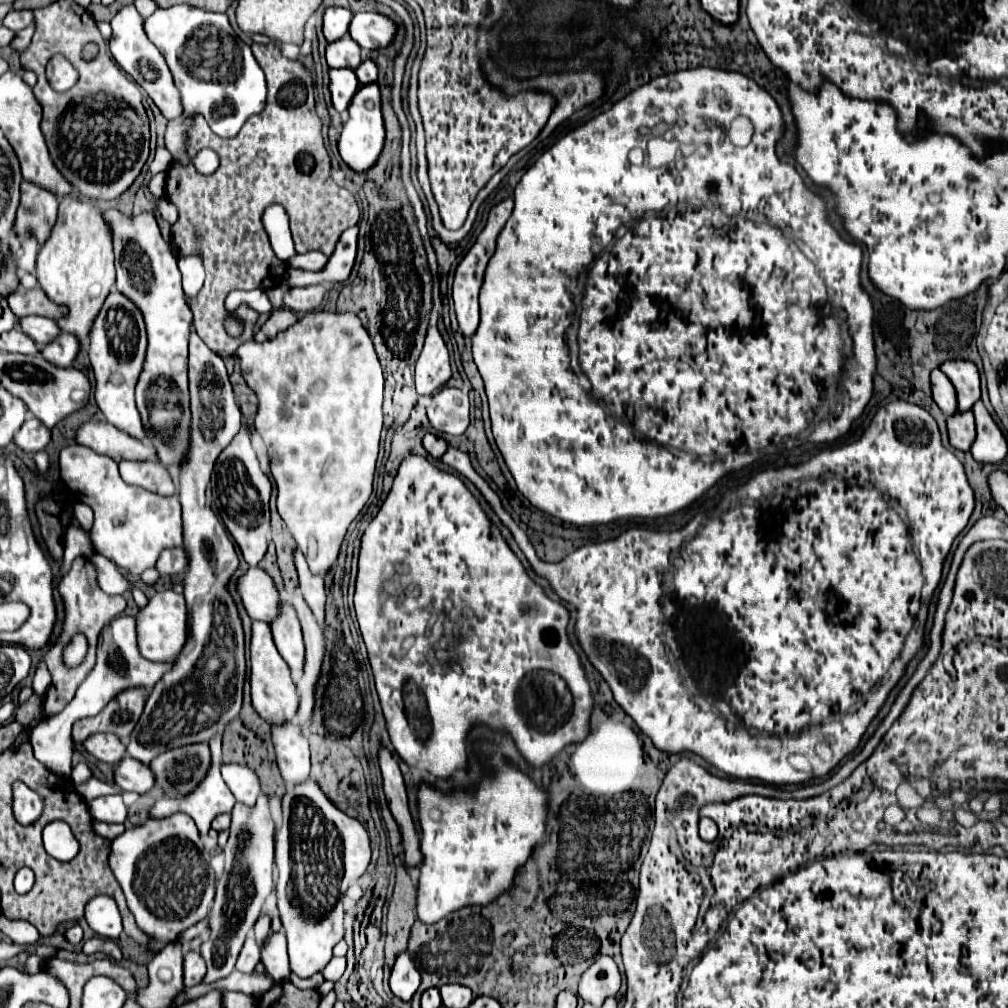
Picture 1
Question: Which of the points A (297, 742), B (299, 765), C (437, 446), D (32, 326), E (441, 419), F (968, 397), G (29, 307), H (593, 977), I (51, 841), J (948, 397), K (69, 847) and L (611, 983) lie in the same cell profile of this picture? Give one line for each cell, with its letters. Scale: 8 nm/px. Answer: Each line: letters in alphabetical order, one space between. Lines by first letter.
A B
C
D
E
F
G
H L
I K
J

